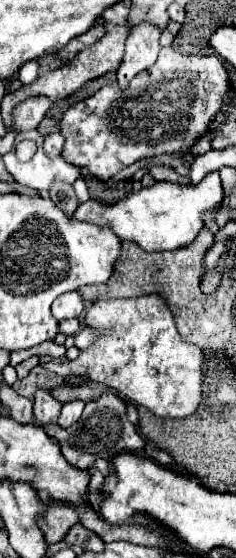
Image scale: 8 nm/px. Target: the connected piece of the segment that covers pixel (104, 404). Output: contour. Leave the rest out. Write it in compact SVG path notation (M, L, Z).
M109 392L99 396L99 400L87 402L81 420L69 428L61 428L57 424L37 424L37 426L41 426L49 436L57 440L65 460L79 470L89 468L97 458L111 460L119 452L143 454L143 446L145 446L145 440L139 436L137 428L127 420L127 404Z

